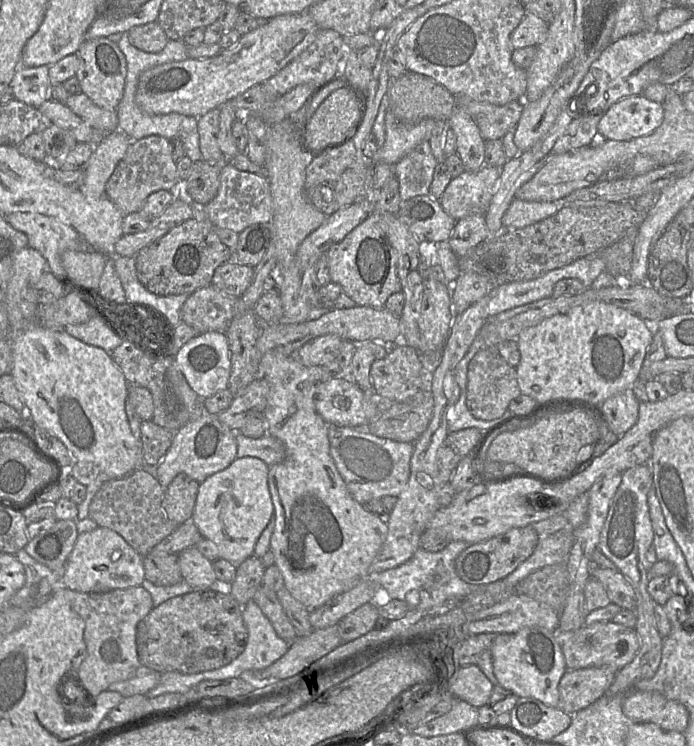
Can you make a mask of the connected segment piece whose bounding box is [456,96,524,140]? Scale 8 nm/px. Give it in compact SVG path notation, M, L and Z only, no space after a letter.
M466 96L456 97L457 105L476 122L485 140L502 139L517 126L524 110L523 101L511 101L504 105L479 102Z

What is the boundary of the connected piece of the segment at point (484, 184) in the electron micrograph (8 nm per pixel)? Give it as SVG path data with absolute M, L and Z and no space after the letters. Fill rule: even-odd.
M486 164L476 172L465 171L453 178L439 201L458 221L472 214L486 214L498 187L502 168Z

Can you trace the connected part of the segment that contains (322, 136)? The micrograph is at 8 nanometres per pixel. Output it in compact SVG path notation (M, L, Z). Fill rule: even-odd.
M349 86L334 90L318 106L306 126L304 137L308 148L324 150L345 138L360 115L359 102Z

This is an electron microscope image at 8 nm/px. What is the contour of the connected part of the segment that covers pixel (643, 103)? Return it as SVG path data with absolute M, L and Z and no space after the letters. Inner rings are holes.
M642 94L614 103L598 123L598 133L606 139L630 140L654 132L664 118L663 103Z

